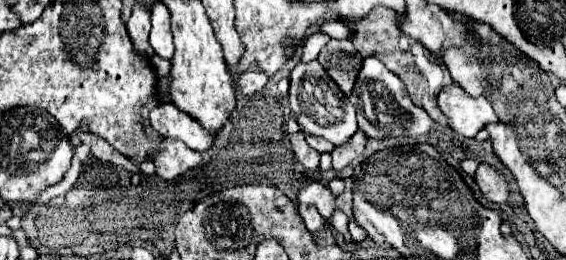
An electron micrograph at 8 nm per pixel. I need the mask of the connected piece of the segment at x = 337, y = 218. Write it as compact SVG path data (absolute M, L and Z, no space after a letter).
M336 211L336 213L332 215L330 223L334 225L336 231L340 231L340 233L344 235L344 239L346 239L346 243L348 243L348 241L350 241L350 237L348 237L348 217L346 217L342 211Z

